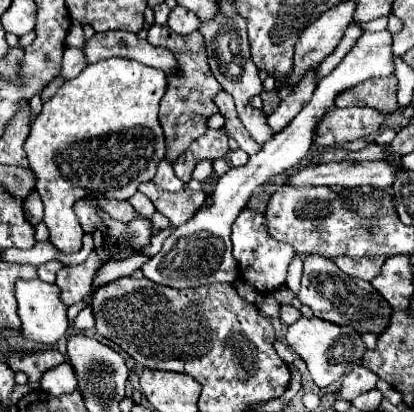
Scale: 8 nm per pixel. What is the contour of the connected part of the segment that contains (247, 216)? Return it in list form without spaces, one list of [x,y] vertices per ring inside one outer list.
[[[244,209],[232,225],[232,245],[234,257],[242,269],[242,279],[256,287],[260,293],[270,293],[286,283],[286,273],[290,261],[296,257],[296,251],[288,243],[280,243],[268,233],[268,219],[264,213],[254,209]]]

